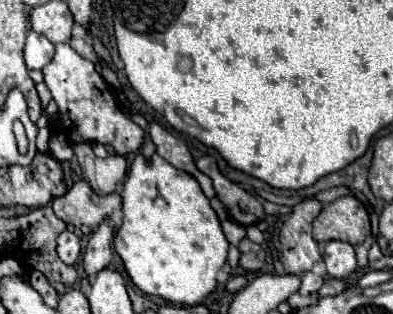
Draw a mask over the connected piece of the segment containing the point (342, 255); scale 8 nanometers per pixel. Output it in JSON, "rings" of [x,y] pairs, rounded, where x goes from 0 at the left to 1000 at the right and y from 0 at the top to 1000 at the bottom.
{"rings":[[[842,764],[827,777],[822,828],[832,841],[837,879],[847,885],[883,885],[908,854],[898,783],[883,771],[863,771],[863,764]]]}

